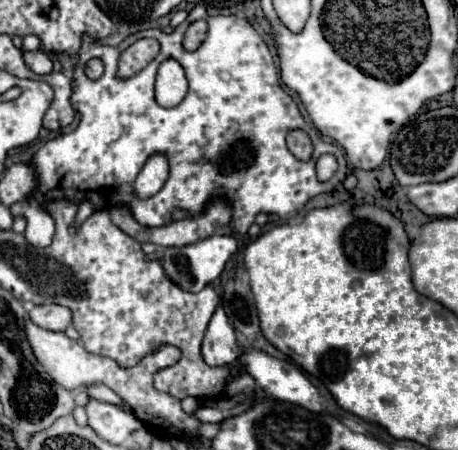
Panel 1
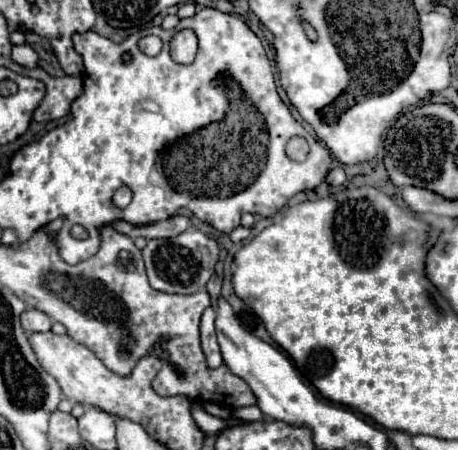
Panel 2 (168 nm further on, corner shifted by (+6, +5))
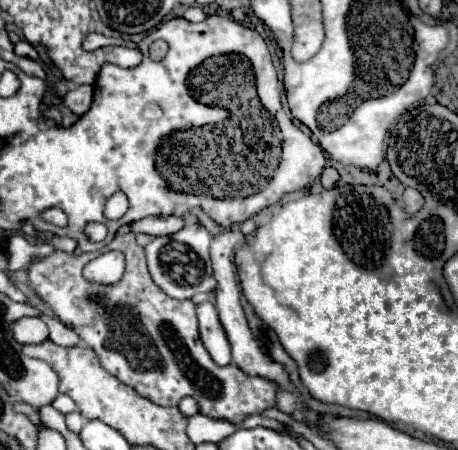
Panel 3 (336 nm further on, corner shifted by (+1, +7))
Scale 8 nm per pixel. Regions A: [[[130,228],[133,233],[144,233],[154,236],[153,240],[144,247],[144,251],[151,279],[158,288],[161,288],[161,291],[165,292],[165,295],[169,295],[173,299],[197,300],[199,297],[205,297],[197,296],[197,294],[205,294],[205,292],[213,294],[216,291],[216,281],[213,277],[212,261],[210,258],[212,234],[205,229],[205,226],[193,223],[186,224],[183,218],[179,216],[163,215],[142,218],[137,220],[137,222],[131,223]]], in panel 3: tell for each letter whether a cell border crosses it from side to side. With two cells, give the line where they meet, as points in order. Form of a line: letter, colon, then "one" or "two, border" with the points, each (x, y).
A: two, border (186, 224), (169, 235), (154, 237)

